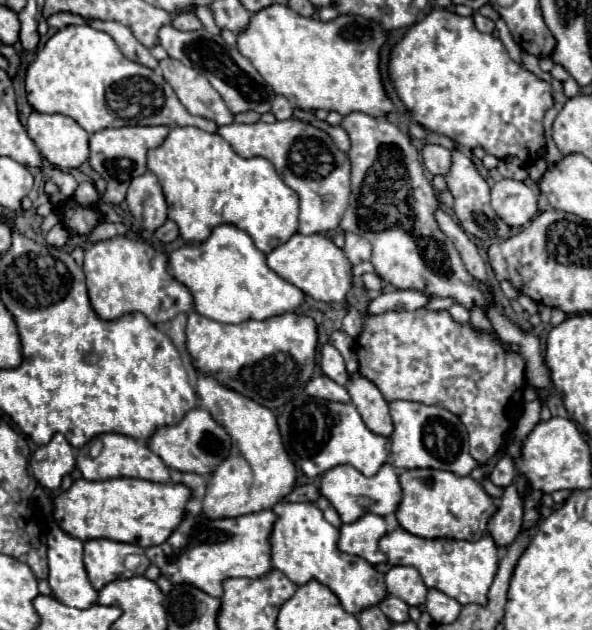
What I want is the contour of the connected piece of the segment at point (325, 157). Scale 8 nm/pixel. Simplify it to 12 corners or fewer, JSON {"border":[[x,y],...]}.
{"border":[[302,120],[228,124],[300,198],[300,234],[338,228],[350,160]]}

